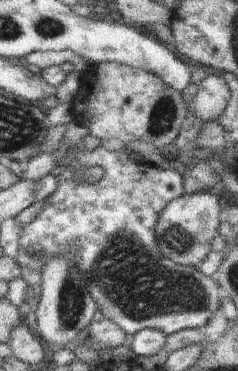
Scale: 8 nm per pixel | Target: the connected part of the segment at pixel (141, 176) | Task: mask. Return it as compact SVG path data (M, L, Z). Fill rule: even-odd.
M103 145L92 149L75 147L66 151L61 157L61 165L55 170L58 176L56 190L44 200L44 206L38 216L32 222L21 226L16 261L40 274L45 260L32 258L30 248L34 244L44 248L47 260L68 252L68 258L72 258L70 262L86 280L86 288L96 303L97 310L100 310L106 319L118 324L127 334L144 329L160 330L166 335L182 328L204 329L208 320L220 311L222 295L219 284L214 276L206 276L193 266L178 265L162 256L154 236L160 212L166 208L168 202L184 194L182 175L176 168L154 167L144 159L136 162L128 155L126 149L110 151ZM84 166L101 166L104 172L102 180L96 184L80 182L78 172Z

